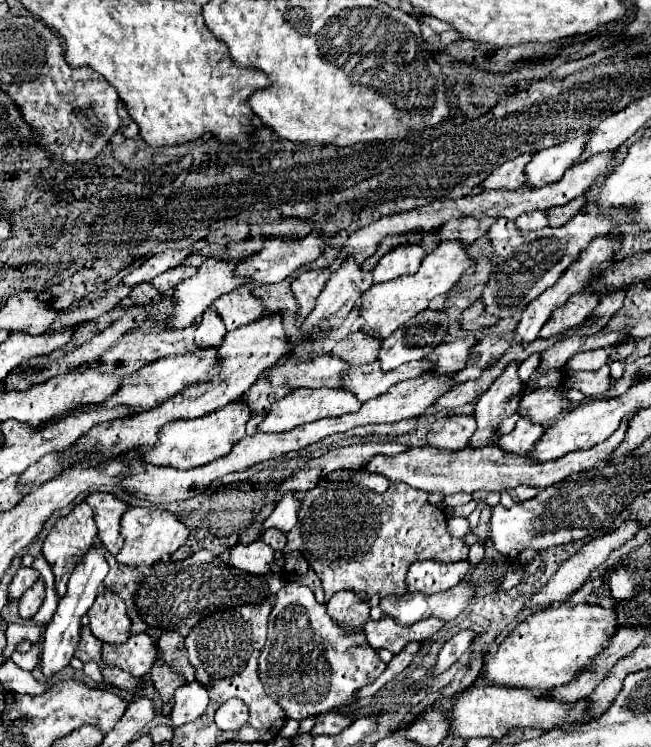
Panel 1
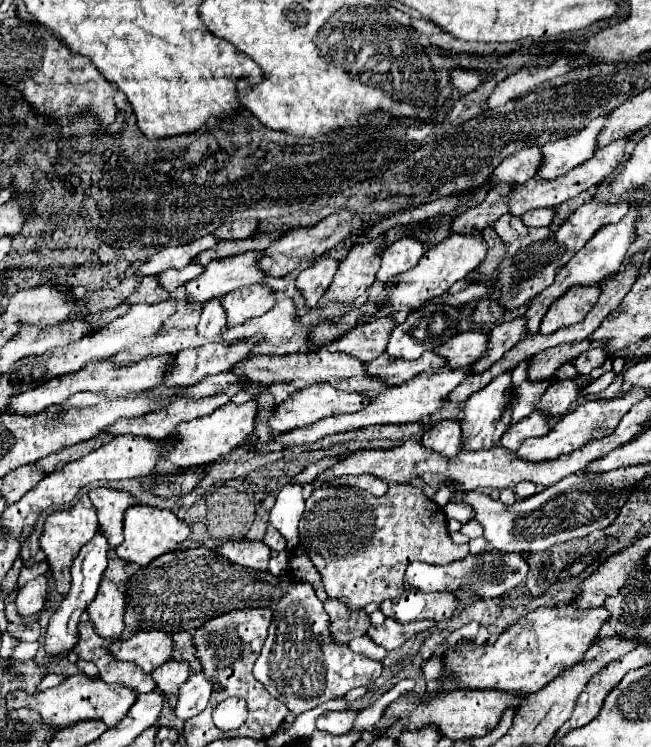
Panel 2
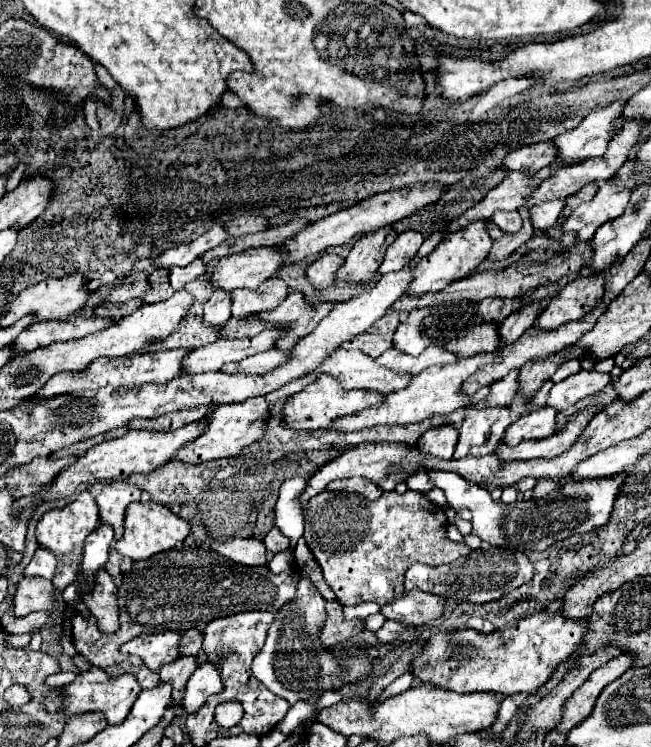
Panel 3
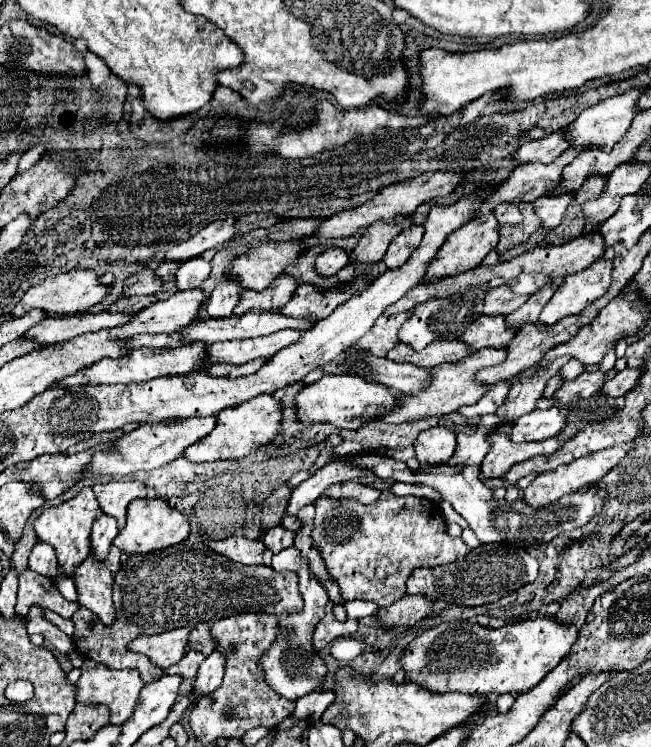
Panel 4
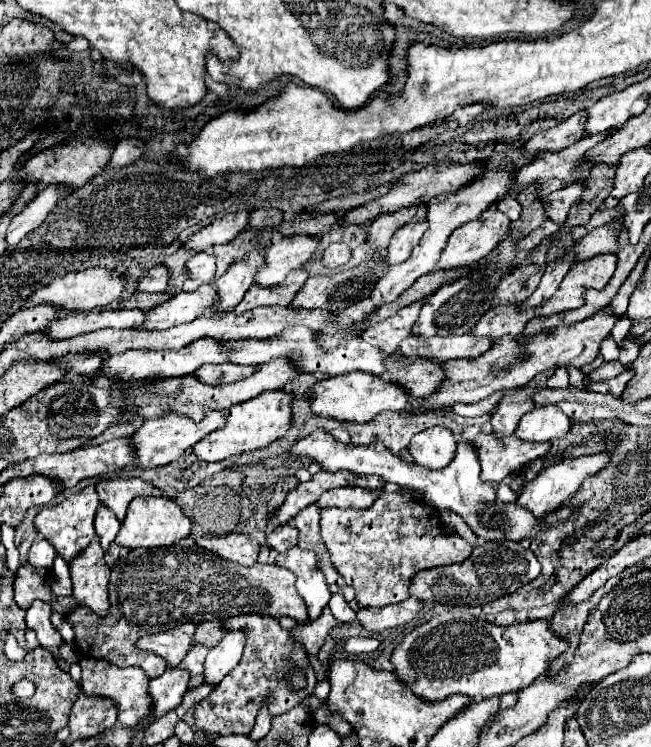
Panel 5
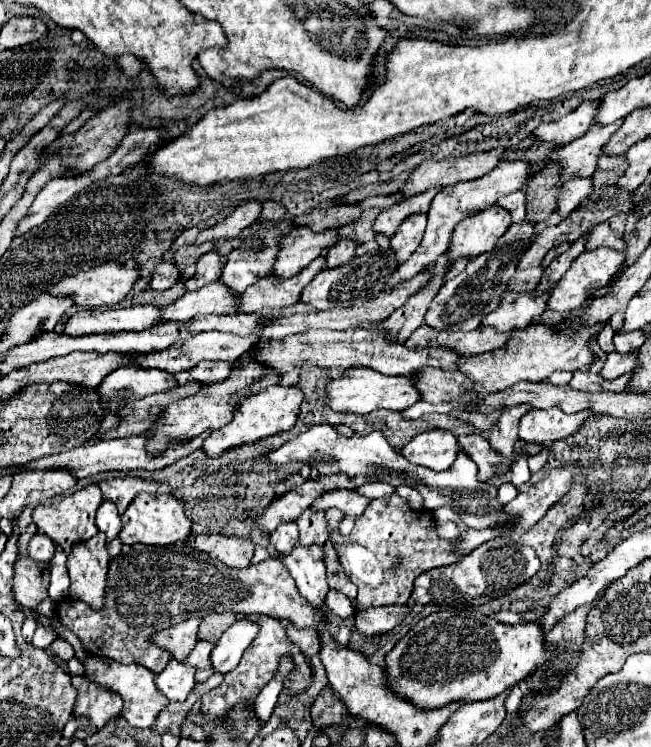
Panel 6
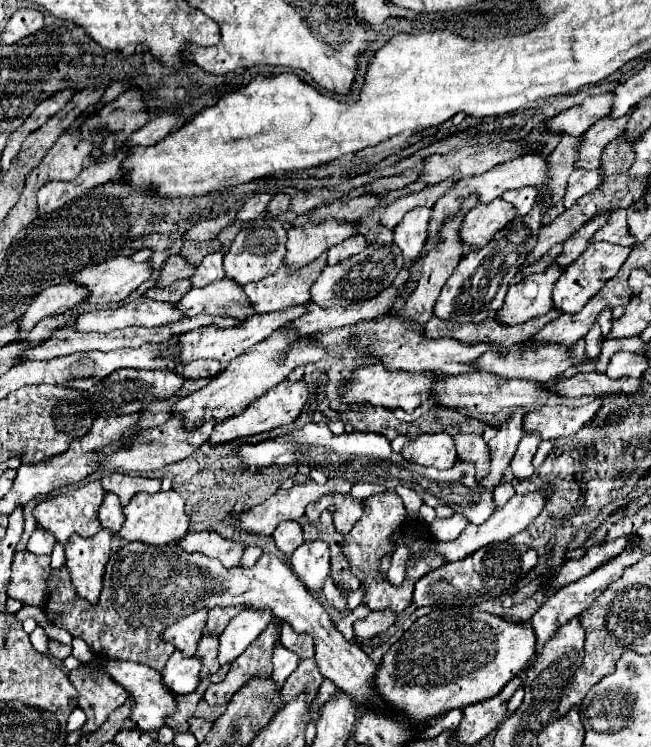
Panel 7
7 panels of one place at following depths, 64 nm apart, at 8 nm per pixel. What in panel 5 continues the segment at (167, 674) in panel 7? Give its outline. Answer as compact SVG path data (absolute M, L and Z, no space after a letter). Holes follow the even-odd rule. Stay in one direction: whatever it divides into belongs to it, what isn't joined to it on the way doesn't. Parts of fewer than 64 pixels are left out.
M174 666L166 668L162 676L150 680L150 694L154 698L154 716L150 718L150 722L180 704L180 700L188 692L188 680L188 672Z

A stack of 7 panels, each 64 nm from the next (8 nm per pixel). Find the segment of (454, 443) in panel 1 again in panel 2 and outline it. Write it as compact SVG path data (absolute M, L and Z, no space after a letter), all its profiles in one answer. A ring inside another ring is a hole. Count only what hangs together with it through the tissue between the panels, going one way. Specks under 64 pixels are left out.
M456 420L436 422L422 436L424 448L440 452L442 456L448 456L448 458L460 452L460 440L462 440L462 428L460 428L460 422Z

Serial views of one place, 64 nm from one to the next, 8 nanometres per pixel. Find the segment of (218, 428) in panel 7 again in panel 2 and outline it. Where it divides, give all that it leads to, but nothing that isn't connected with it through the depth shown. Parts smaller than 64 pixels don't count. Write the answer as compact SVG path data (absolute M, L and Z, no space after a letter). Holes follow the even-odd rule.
M248 400L244 404L228 402L224 408L216 408L216 412L212 412L204 418L184 422L174 430L174 434L180 440L178 440L176 448L168 454L168 460L176 468L194 468L194 466L202 466L206 462L214 462L218 458L230 454L234 448L242 446L248 440L248 436L254 430L256 416L258 416L258 404L256 404L256 400Z

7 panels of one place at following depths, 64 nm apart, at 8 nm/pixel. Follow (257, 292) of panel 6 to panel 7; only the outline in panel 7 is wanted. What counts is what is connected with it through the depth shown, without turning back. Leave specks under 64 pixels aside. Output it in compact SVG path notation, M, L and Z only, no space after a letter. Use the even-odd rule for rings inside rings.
M326 256L316 258L312 264L306 264L296 272L288 272L288 268L282 266L276 274L246 284L244 290L248 294L248 300L254 304L256 312L276 312L288 306L306 304L308 292L316 282L316 276L320 276L326 266Z

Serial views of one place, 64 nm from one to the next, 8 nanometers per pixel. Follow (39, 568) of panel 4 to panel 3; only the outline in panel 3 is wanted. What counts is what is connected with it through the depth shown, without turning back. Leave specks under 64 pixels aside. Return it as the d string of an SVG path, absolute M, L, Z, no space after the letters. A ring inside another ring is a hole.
M38 546L38 550L34 552L30 564L24 570L24 576L42 576L42 578L52 578L56 570L56 556L52 556L52 552L48 552L46 548Z

